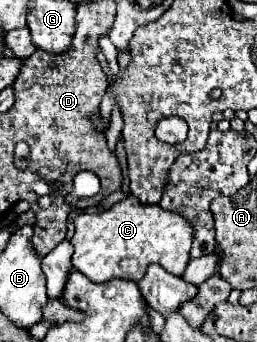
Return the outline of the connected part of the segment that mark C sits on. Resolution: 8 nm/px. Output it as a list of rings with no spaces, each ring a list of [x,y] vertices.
[[[127,196],[125,200],[117,202],[113,208],[97,214],[79,214],[75,218],[75,234],[71,238],[71,244],[75,248],[73,252],[73,268],[85,274],[91,282],[107,282],[113,278],[127,278],[127,280],[141,280],[149,264],[159,264],[167,272],[181,276],[187,262],[189,262],[189,250],[193,242],[193,228],[191,224],[183,218],[177,216],[175,212],[167,212],[161,206],[143,206],[135,196]]]

